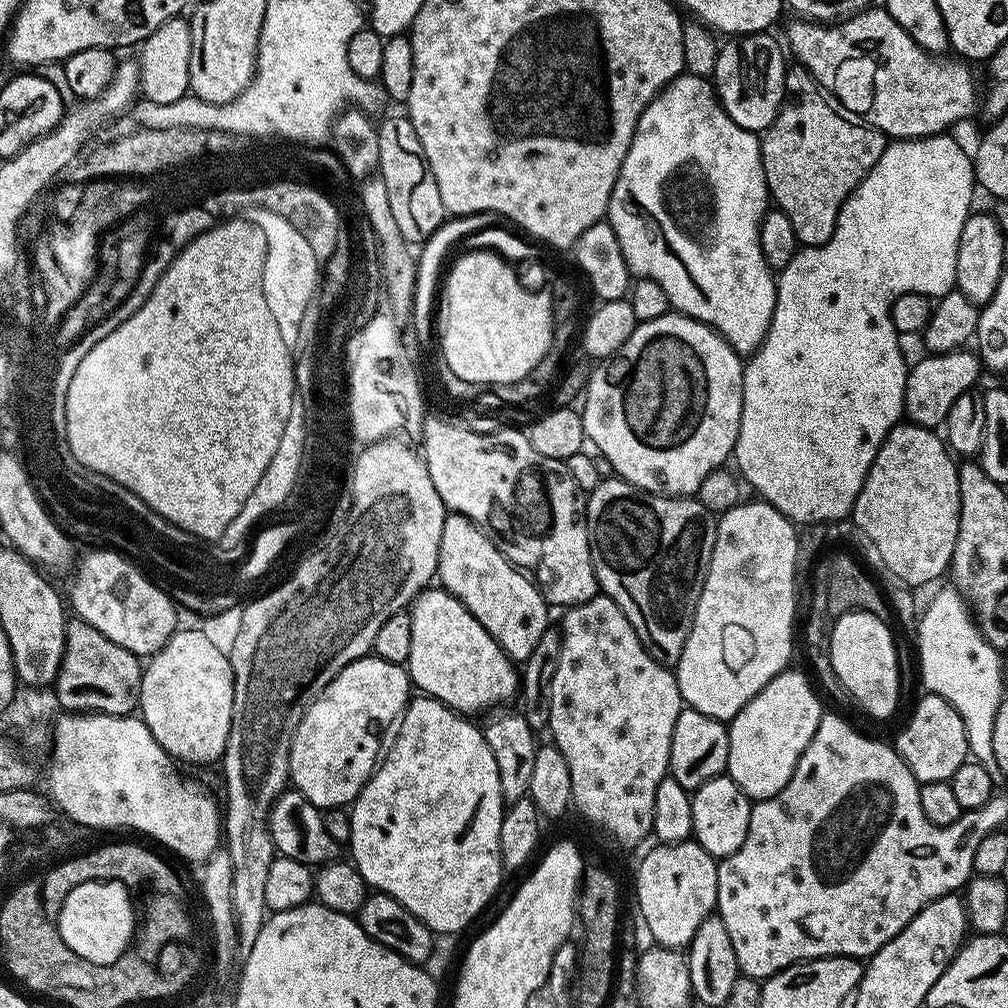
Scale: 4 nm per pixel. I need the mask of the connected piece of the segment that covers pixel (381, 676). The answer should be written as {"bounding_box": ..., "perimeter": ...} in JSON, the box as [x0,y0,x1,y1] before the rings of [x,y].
{"bounding_box":[290,654,410,809],"perimeter":[[[369,654],[350,662],[320,691],[319,698],[304,711],[290,746],[290,784],[318,809],[351,805],[382,756],[380,735],[397,723],[410,699],[407,667]]]}

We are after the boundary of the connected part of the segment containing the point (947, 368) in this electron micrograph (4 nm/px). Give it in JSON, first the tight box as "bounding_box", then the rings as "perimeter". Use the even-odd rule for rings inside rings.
{"bounding_box":[904,351,982,429],"perimeter":[[[968,351],[928,354],[925,355],[925,360],[911,365],[904,395],[904,416],[911,423],[923,428],[939,429],[950,414],[950,406],[958,402],[962,393],[973,391],[977,387],[976,379],[982,373],[981,360],[975,351]]]}

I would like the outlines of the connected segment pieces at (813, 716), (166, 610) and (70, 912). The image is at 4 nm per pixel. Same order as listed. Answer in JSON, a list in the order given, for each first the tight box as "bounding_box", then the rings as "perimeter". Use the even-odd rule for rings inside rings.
[{"bounding_box":[726,671,822,801],"perimeter":[[[782,671],[773,680],[766,682],[766,686],[762,686],[762,690],[758,690],[758,694],[754,694],[754,698],[750,698],[750,702],[746,702],[746,706],[742,706],[742,710],[738,710],[736,717],[728,724],[730,754],[726,775],[753,801],[765,800],[784,789],[786,782],[790,782],[806,746],[810,746],[814,730],[818,730],[822,709],[820,700],[816,697],[817,689],[811,679],[808,681],[802,673],[792,671]]]},{"bounding_box":[66,550,178,658],"perimeter":[[[88,550],[84,557],[77,559],[74,564],[76,573],[72,576],[72,585],[66,591],[66,600],[79,619],[84,620],[94,630],[106,634],[110,642],[118,642],[126,650],[141,658],[151,658],[155,652],[162,650],[166,642],[178,630],[176,624],[177,605],[171,596],[160,587],[152,583],[139,567],[127,555],[111,550]]]},{"bounding_box":[54,880,138,964],"perimeter":[[[119,880],[84,882],[66,894],[59,915],[54,923],[60,933],[60,941],[78,958],[95,964],[109,964],[129,951],[128,943],[138,928],[138,916],[132,913],[132,900],[128,897],[129,885]]]}]

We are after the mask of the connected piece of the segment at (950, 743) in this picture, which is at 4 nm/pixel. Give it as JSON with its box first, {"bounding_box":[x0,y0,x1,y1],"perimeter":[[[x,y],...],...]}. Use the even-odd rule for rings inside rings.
{"bounding_box":[894,694,969,784],"perimeter":[[[931,694],[921,695],[908,725],[897,734],[894,747],[906,766],[921,784],[930,782],[951,781],[954,770],[969,759],[968,743],[966,742],[966,726],[962,726],[962,718],[958,718],[958,710],[950,706],[942,698]]]}

